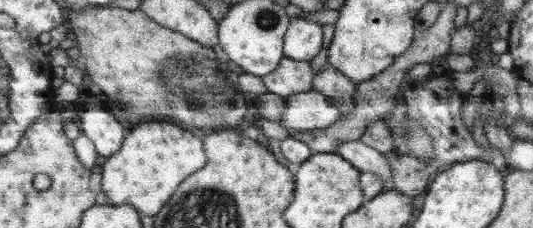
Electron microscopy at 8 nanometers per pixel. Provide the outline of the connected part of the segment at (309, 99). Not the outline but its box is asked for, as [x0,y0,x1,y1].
[277,91,340,137]

